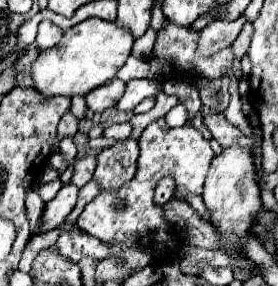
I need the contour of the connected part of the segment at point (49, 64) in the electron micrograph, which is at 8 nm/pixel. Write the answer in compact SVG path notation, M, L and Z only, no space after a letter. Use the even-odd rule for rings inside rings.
M98 17L86 19L84 23L74 25L62 37L56 47L40 51L38 59L32 65L34 89L42 95L86 95L88 91L108 83L116 77L118 69L132 55L132 31L116 21L104 21Z

